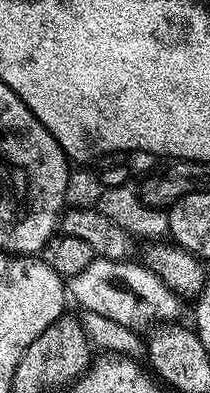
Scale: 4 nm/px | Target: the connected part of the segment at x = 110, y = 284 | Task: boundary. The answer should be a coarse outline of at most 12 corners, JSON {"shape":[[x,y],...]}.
{"shape":[[96,257],[66,278],[83,313],[147,331],[184,298],[135,259]]}

